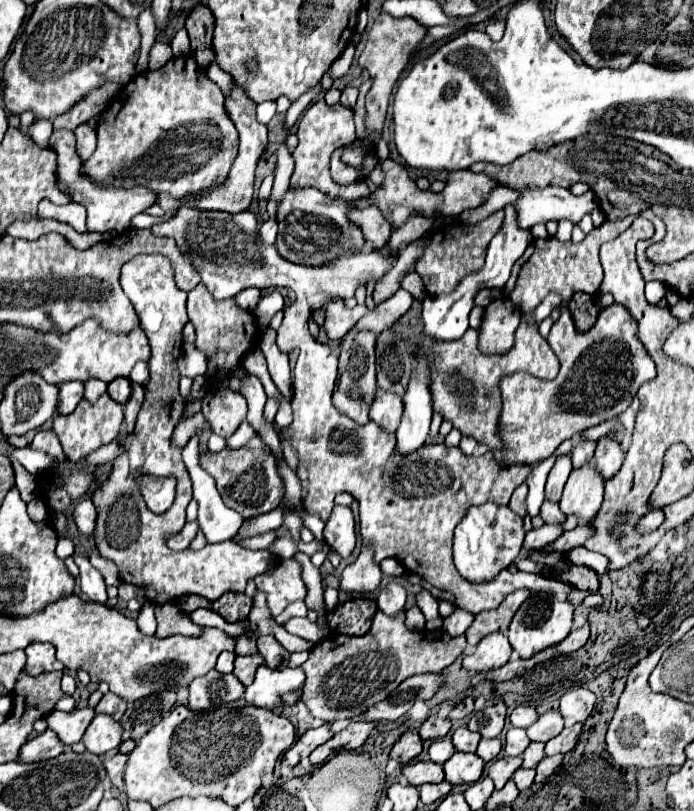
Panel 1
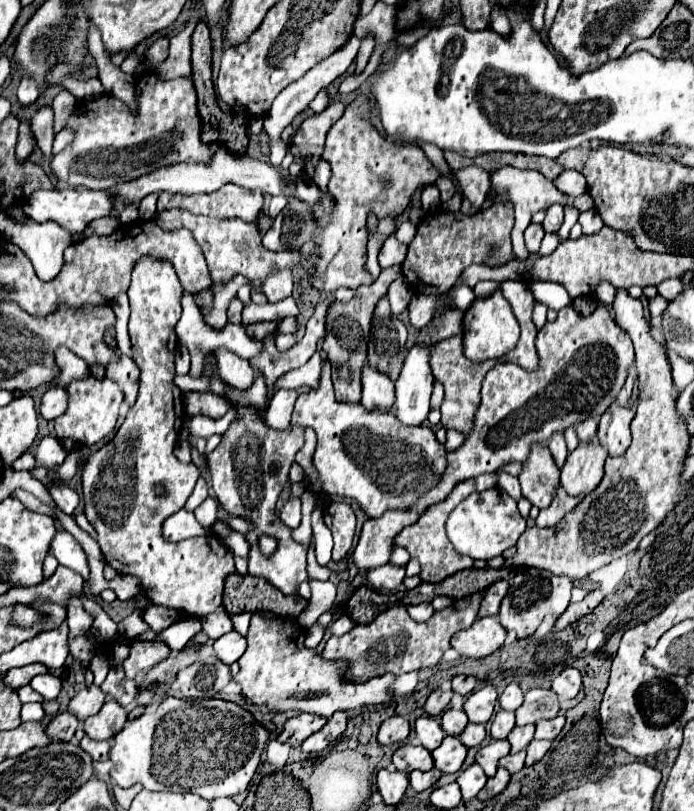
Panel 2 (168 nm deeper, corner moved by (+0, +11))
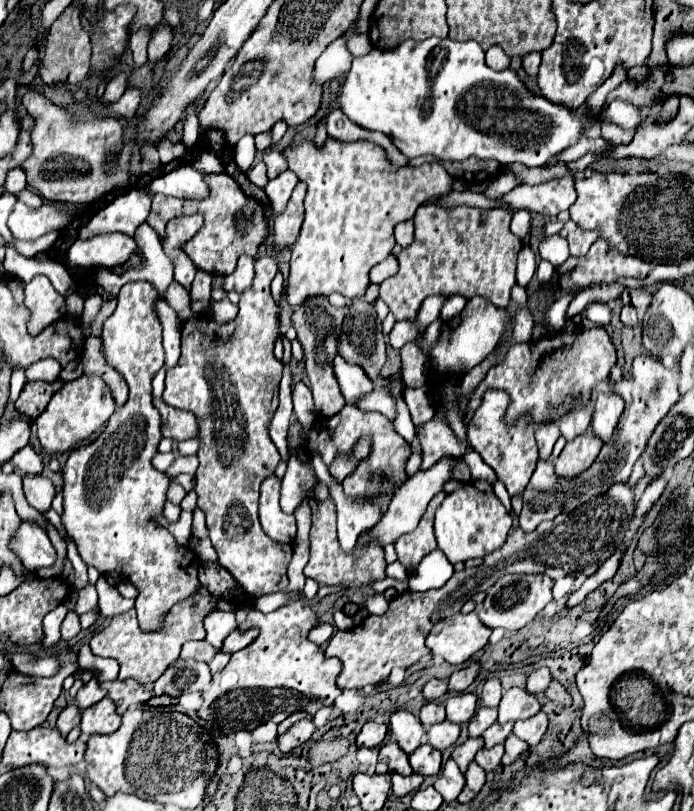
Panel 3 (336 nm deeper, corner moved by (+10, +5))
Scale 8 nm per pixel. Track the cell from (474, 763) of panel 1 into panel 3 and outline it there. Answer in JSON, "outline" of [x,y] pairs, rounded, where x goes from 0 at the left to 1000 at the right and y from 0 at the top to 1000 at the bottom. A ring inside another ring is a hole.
{"outline":[[[621,917],[604,920],[592,932],[589,932],[592,947],[601,954],[610,957],[627,957],[635,952],[635,927],[621,922]]]}

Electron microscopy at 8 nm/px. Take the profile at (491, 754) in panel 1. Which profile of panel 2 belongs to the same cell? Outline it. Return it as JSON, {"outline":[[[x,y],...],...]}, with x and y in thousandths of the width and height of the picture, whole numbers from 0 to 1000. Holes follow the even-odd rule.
{"outline":[[[676,893],[676,895],[670,895],[670,900],[659,910],[667,915],[667,920],[679,922],[679,920],[690,920],[693,912],[699,910],[699,905],[702,903],[699,903],[696,893]]]}

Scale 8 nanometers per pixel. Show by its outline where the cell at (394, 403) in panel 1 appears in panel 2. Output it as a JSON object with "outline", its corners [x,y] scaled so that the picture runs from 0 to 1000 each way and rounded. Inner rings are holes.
{"outline":[[[526,451],[520,461],[520,498],[529,506],[561,506],[569,493],[566,471],[537,451]]]}

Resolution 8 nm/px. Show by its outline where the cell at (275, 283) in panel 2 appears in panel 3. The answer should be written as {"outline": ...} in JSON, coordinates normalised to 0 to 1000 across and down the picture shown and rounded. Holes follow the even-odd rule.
{"outline":[[[428,224],[411,261],[402,264],[402,269],[396,269],[393,311],[376,318],[367,318],[367,345],[365,345],[365,353],[347,363],[341,392],[316,402],[304,395],[301,385],[293,385],[287,395],[264,397],[261,441],[246,456],[241,456],[238,483],[235,483],[235,493],[241,493],[246,501],[261,506],[278,506],[287,513],[284,535],[290,540],[290,552],[284,557],[287,577],[281,587],[281,597],[287,604],[287,626],[298,636],[301,663],[307,668],[307,676],[316,683],[316,695],[327,700],[365,737],[402,730],[405,727],[402,720],[408,713],[414,713],[414,698],[416,698],[411,671],[390,666],[379,656],[370,629],[373,629],[376,594],[379,589],[396,584],[396,577],[405,570],[405,560],[388,538],[388,523],[396,510],[393,488],[408,464],[408,446],[399,444],[393,435],[396,420],[403,413],[403,380],[390,367],[390,345],[402,335],[402,316],[416,303],[422,303],[425,296],[431,293],[437,266],[439,266],[439,256],[437,256],[439,237],[442,237],[442,227]]]}

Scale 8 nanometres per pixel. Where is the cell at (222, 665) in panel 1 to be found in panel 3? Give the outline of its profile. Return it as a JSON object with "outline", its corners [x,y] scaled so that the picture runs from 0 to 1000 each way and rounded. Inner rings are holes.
{"outline":[[[344,774],[336,779],[336,782],[330,782],[324,789],[321,789],[321,797],[318,797],[318,804],[324,804],[324,806],[339,806],[341,801],[347,801],[347,799],[353,799],[356,794],[359,794],[359,789],[367,789],[367,777],[359,777],[359,779],[347,779]]]}

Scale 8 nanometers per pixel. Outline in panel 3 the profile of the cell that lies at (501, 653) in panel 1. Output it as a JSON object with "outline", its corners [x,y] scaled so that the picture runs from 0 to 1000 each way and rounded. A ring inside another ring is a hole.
{"outline":[[[679,755],[650,760],[650,764],[635,764],[627,769],[615,784],[615,797],[647,819],[667,819],[702,797],[705,784],[707,777],[690,764],[690,760],[684,760],[684,755]]]}

